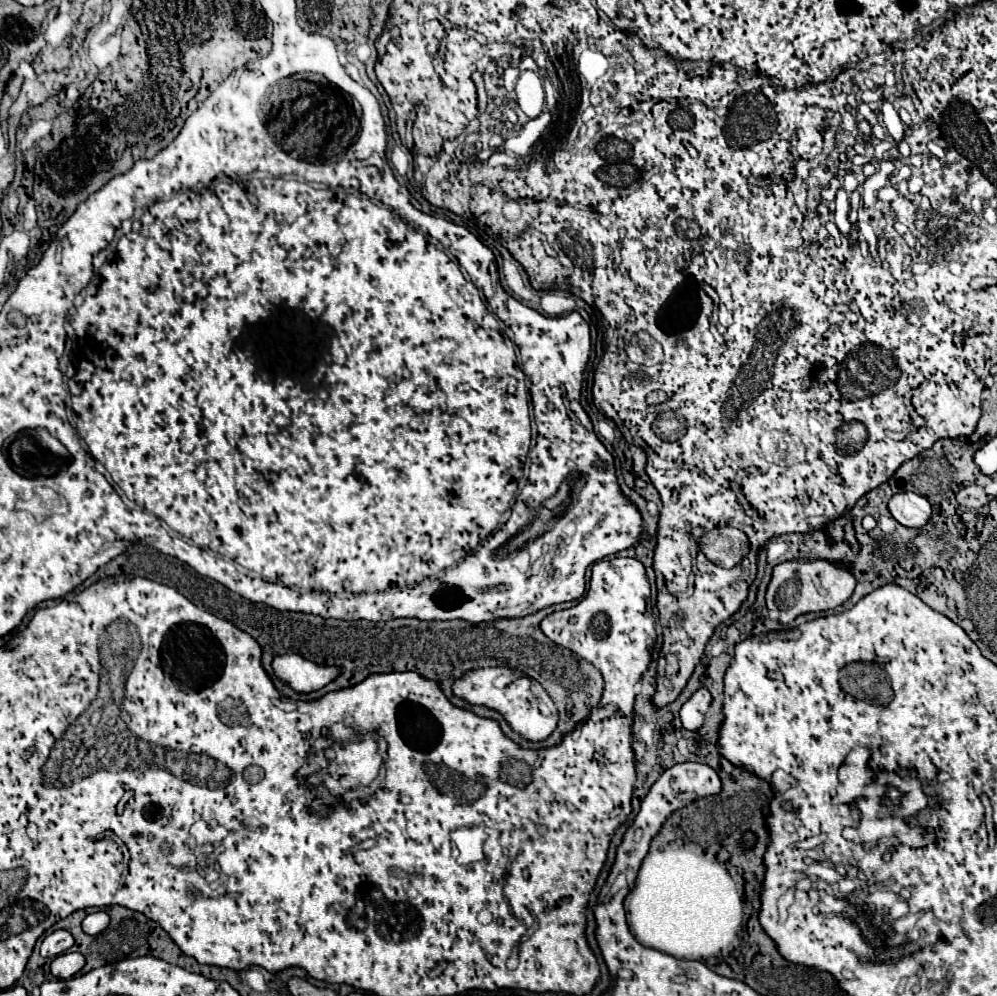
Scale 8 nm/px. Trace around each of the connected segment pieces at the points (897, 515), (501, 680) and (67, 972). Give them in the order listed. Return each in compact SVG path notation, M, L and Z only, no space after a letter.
M899 492L889 500L891 516L909 528L921 528L931 518L931 504L927 498L913 492Z
M477 668L469 670L469 674L463 674L457 678L451 686L453 694L461 700L465 700L471 706L485 706L495 712L499 712L511 728L521 734L529 742L543 742L547 740L559 722L559 712L551 696L545 692L545 688L535 682L533 678L511 670L511 668Z
M65 952L51 962L51 974L59 980L73 978L85 966L85 958L79 952Z

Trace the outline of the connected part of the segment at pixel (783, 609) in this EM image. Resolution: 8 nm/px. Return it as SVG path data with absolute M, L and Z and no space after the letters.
M827 560L813 562L783 562L773 568L773 576L765 594L767 610L779 612L779 622L789 624L801 614L825 612L841 606L855 590L855 578L845 564L833 564Z

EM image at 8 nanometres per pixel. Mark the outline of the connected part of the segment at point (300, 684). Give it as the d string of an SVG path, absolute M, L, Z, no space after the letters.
M299 654L275 656L271 666L275 676L289 684L297 694L311 694L315 690L321 690L341 674L341 668L337 666L313 668L313 662L305 660Z

